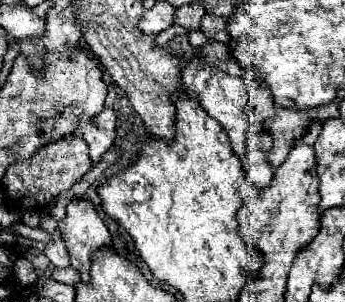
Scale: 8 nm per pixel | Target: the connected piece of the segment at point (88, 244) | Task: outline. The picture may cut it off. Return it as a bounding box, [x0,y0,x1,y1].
[59,202,111,284]

